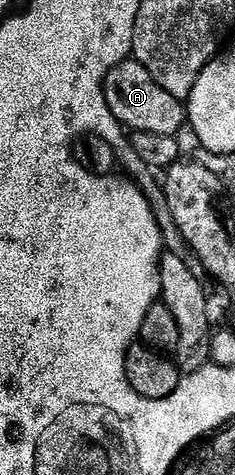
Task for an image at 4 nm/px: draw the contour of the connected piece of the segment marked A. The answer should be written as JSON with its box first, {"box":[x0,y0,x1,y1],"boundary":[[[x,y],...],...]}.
{"box":[104,60,185,136],"boundary":[[[125,60],[117,64],[108,73],[108,79],[104,82],[104,95],[117,123],[121,127],[129,126],[129,131],[159,132],[162,136],[170,136],[179,135],[180,129],[185,129],[185,103],[179,98],[170,96],[170,92],[166,92],[162,84],[158,84],[158,80],[141,62]]]}

